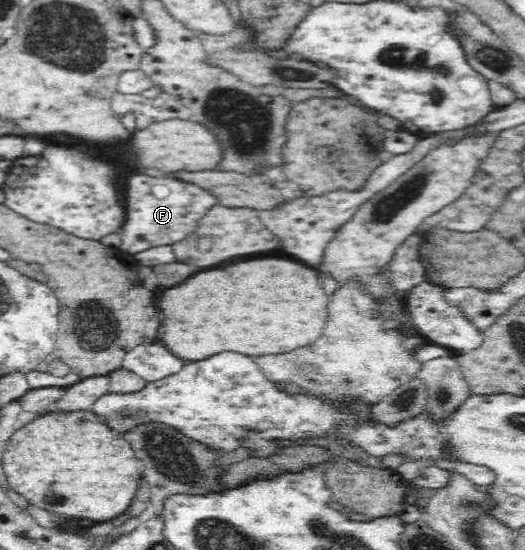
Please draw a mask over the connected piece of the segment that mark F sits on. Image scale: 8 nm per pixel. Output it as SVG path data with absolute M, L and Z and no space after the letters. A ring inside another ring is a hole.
M142 174L130 176L126 192L126 222L120 228L119 237L122 244L119 249L136 254L152 246L174 244L176 240L188 236L188 232L192 232L192 228L200 224L204 212L214 204L216 200L208 192L192 184L184 184L172 178L148 178ZM198 208L202 208L202 212Z

